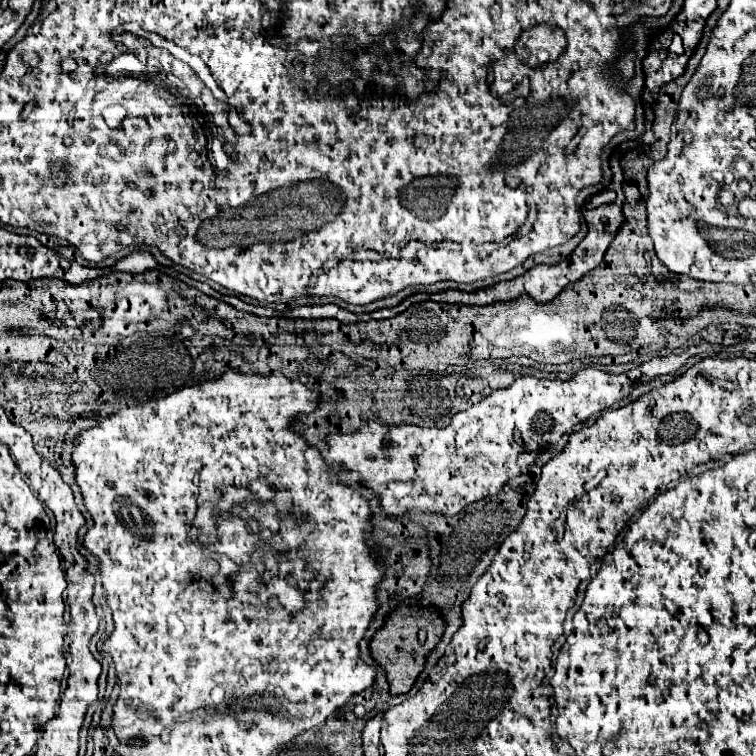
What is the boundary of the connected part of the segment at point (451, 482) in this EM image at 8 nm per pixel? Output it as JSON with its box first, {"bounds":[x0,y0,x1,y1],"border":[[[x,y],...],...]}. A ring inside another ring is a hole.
{"bounds":[338,368,626,516],"border":[[[586,368],[566,381],[524,376],[510,388],[494,390],[472,408],[458,412],[444,430],[408,424],[382,426],[382,442],[368,432],[354,432],[350,434],[350,458],[338,462],[356,472],[364,486],[380,492],[382,508],[392,516],[410,510],[454,516],[466,504],[496,496],[510,478],[522,472],[522,466],[526,468],[530,456],[524,454],[536,452],[538,458],[548,446],[560,447],[576,424],[626,398],[622,384],[622,374],[596,372],[596,368]]]}

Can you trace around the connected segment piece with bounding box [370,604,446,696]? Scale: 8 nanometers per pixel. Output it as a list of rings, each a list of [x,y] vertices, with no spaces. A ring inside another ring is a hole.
[[[402,604],[394,610],[394,614],[388,616],[386,624],[374,634],[374,638],[370,642],[370,650],[372,650],[374,660],[380,666],[384,666],[386,672],[388,672],[388,682],[390,682],[390,694],[392,696],[406,694],[414,686],[414,682],[418,680],[418,676],[424,670],[428,654],[440,642],[444,626],[446,624],[442,624],[442,616],[438,616],[438,612],[434,612],[434,608]],[[420,630],[422,630],[422,640],[418,636]]]

